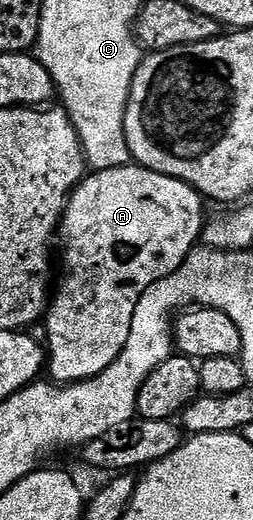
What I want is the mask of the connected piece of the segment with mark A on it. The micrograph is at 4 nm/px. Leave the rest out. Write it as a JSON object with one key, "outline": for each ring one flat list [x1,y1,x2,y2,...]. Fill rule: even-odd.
{"outline":[[129,163,122,167,114,167,113,169,98,169,89,172,84,180,76,186,74,192,68,196,68,208,64,210,64,219,62,222,62,241,64,237,64,278,61,281,59,278,58,284,54,289,54,296,51,298,46,310,46,322,48,321,46,369,47,372,52,372,50,377,53,382,71,383,73,381,85,381,102,371,106,371,106,367,110,367,110,363,114,363,114,359,118,359,118,355,122,355,122,351,130,339,130,323,134,323,134,307,138,307,140,296,158,279,166,279,166,275,178,271,178,267,182,267,186,255,190,255,190,251,197,248,206,224,204,205,206,206,205,198,201,197,200,192,192,185,188,185,184,181,179,181,173,177,167,177,161,173,144,169,135,163]]}

